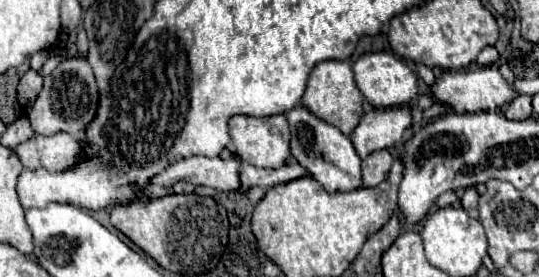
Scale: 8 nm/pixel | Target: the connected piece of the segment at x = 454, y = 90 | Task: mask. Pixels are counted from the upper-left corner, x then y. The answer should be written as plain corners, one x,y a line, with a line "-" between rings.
483,67
477,71
463,71
463,73
441,73
437,75
435,85
431,87
433,97
437,97
439,101
451,105
457,113
469,111
469,113
477,113
477,111
495,111
507,103
511,103
519,93
513,89
513,85
509,81
505,81
501,77
501,73
497,71
497,67

